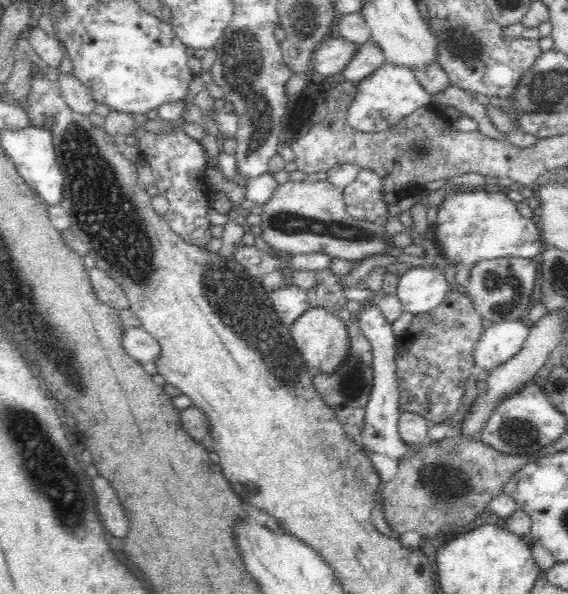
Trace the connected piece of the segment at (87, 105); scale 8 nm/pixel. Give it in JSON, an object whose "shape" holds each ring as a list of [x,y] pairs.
{"shape":[[[57,71],[54,76],[56,86],[68,107],[76,113],[87,115],[94,111],[97,101],[94,101],[88,88],[71,73]]]}

